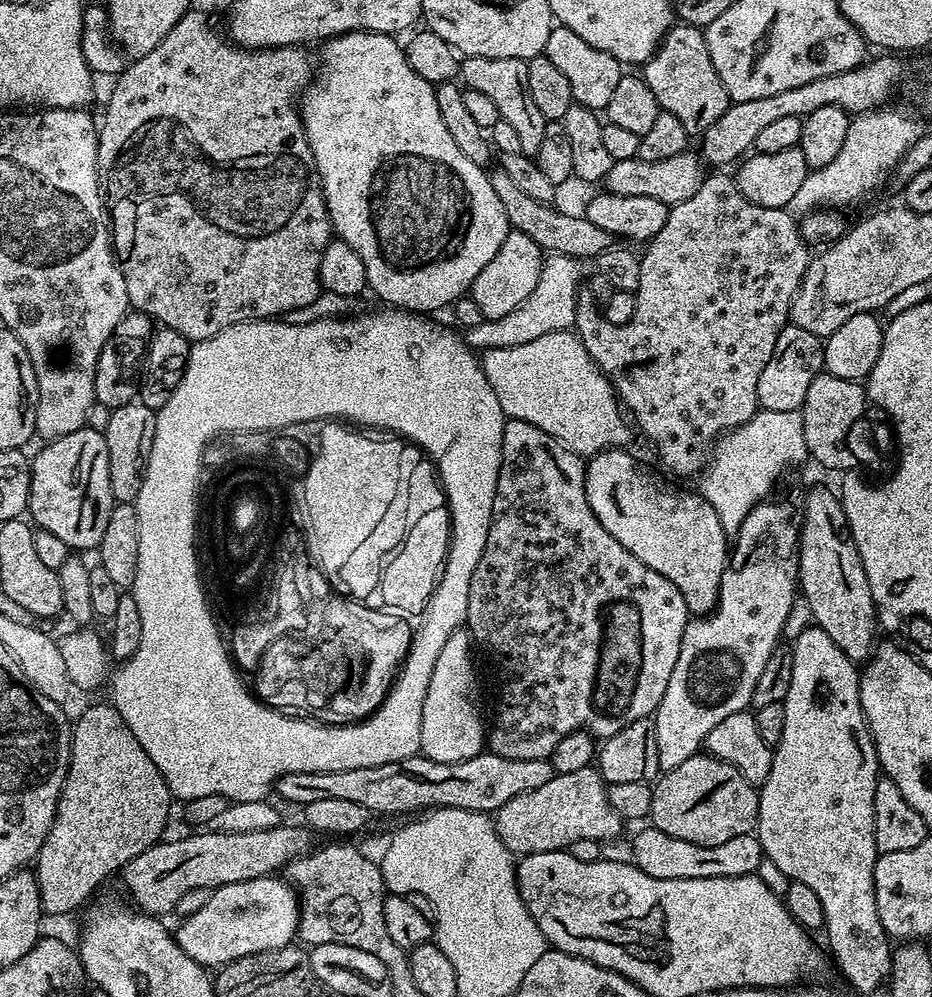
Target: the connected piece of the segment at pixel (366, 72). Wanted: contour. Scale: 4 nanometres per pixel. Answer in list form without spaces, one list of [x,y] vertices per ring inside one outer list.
[[[347,32],[344,36],[334,36],[331,40],[323,45],[324,61],[319,61],[318,75],[315,77],[314,83],[303,89],[302,99],[299,101],[300,119],[304,122],[304,133],[310,142],[310,150],[314,154],[314,162],[316,169],[320,175],[320,181],[324,187],[324,197],[326,198],[326,210],[328,217],[332,223],[332,231],[339,239],[346,242],[346,246],[354,249],[354,254],[358,254],[358,258],[362,258],[362,266],[366,266],[366,278],[368,279],[368,288],[380,300],[385,300],[385,305],[399,308],[405,312],[415,312],[417,314],[436,314],[439,308],[447,309],[456,303],[461,296],[465,295],[471,289],[474,278],[478,278],[478,274],[482,274],[482,268],[486,266],[486,262],[490,262],[490,258],[494,258],[494,254],[498,254],[498,250],[502,250],[502,242],[506,242],[510,225],[506,218],[506,210],[502,210],[502,201],[498,199],[498,194],[494,194],[494,186],[490,186],[490,175],[481,165],[470,162],[470,158],[466,158],[466,154],[462,154],[462,150],[458,150],[458,145],[454,143],[454,138],[450,138],[450,133],[446,131],[446,126],[442,122],[442,114],[438,114],[438,98],[436,97],[436,89],[430,82],[426,82],[426,78],[418,78],[418,74],[414,74],[414,70],[410,67],[410,62],[406,58],[401,41],[395,35],[387,32]]]

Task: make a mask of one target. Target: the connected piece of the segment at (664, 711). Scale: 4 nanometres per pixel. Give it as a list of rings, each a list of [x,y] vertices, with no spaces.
[[[768,552],[745,562],[741,568],[733,567],[725,572],[720,583],[720,593],[715,608],[707,616],[689,619],[682,634],[682,646],[678,650],[678,662],[674,662],[674,674],[666,682],[666,694],[654,713],[658,738],[658,762],[661,773],[682,766],[686,758],[697,755],[704,748],[704,739],[718,726],[718,722],[730,718],[730,714],[745,711],[751,705],[754,686],[770,654],[781,643],[784,623],[790,618],[790,610],[798,599],[798,560],[784,552]]]

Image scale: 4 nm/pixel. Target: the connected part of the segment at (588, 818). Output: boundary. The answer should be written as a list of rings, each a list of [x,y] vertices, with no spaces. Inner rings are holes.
[[[595,767],[574,770],[574,774],[554,774],[546,786],[510,798],[494,813],[496,833],[509,852],[517,857],[567,850],[578,838],[612,840],[620,832],[622,817],[608,800],[608,790]]]

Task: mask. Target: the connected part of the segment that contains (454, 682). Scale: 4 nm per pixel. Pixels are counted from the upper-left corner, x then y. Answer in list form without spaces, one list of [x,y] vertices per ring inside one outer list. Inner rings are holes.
[[[467,631],[450,634],[438,662],[434,662],[434,674],[430,674],[430,686],[426,686],[426,702],[422,702],[422,730],[420,752],[434,762],[462,762],[474,758],[486,748],[486,716],[480,713],[480,692],[476,689],[476,668],[472,665],[474,641]]]

